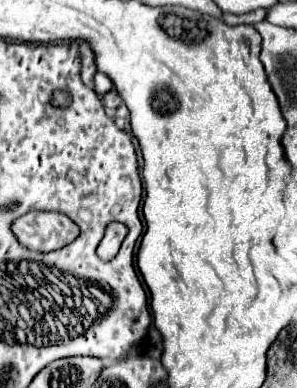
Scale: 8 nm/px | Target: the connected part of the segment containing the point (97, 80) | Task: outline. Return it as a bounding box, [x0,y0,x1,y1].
[94,73,112,95]

